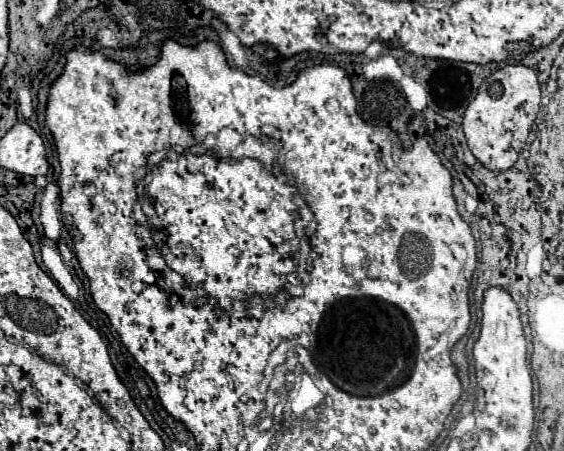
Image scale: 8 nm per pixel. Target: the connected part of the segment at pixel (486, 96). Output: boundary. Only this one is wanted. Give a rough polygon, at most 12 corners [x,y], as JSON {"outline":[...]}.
{"outline":[[506,65],[464,113],[472,155],[514,167],[540,109],[536,73]]}

